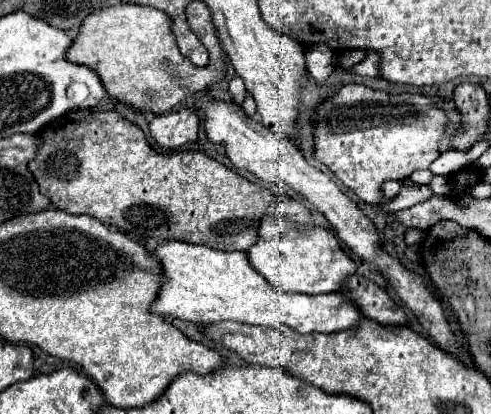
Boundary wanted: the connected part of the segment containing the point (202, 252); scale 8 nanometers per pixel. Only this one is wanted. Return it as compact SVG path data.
M144 239L148 253L160 263L164 283L150 305L150 311L162 317L178 317L192 323L218 323L218 321L236 321L236 323L250 323L250 325L264 325L264 327L280 327L286 325L298 333L336 333L348 327L358 325L362 319L360 311L356 309L350 299L342 297L342 293L328 293L328 295L298 295L298 293L284 293L274 289L262 275L248 265L248 257L244 251L238 255L232 251L216 251L204 245L190 245L186 241L158 241L152 243Z

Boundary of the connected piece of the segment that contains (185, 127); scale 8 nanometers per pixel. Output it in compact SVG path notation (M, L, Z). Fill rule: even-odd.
M176 109L166 115L156 115L150 121L150 133L160 147L178 149L186 143L196 141L200 129L200 117L194 109Z

